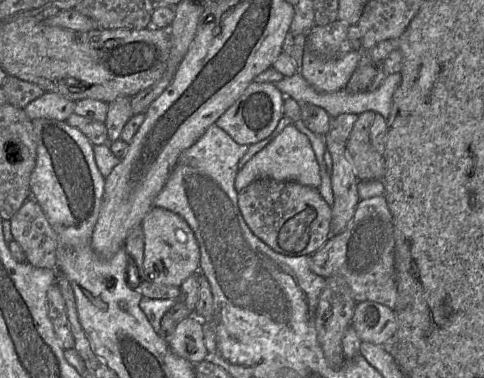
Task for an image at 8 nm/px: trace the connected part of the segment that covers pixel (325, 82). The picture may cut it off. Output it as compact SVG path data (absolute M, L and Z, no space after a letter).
M305 48L298 72L319 92L334 92L346 87L361 61L363 51L351 50L338 59L323 59Z

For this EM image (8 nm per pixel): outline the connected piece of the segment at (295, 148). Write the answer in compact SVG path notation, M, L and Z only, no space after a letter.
M293 124L286 126L280 134L238 170L234 184L235 189L240 192L253 181L260 178L295 181L317 189L320 186L319 165L311 143L308 137Z

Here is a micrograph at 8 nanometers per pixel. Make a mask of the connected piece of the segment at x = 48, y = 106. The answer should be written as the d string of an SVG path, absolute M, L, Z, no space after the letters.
M45 91L40 97L26 105L23 110L31 121L38 118L65 121L74 113L75 102L54 92Z

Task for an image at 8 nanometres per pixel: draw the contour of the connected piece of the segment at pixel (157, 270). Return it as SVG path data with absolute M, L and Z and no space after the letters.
M153 206L143 219L144 279L161 285L180 285L191 275L200 274L200 249L188 223L178 214Z

